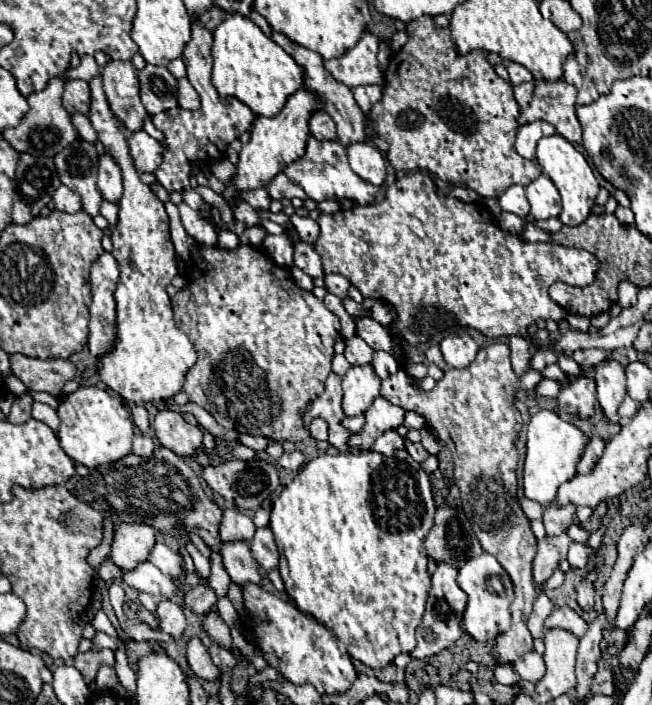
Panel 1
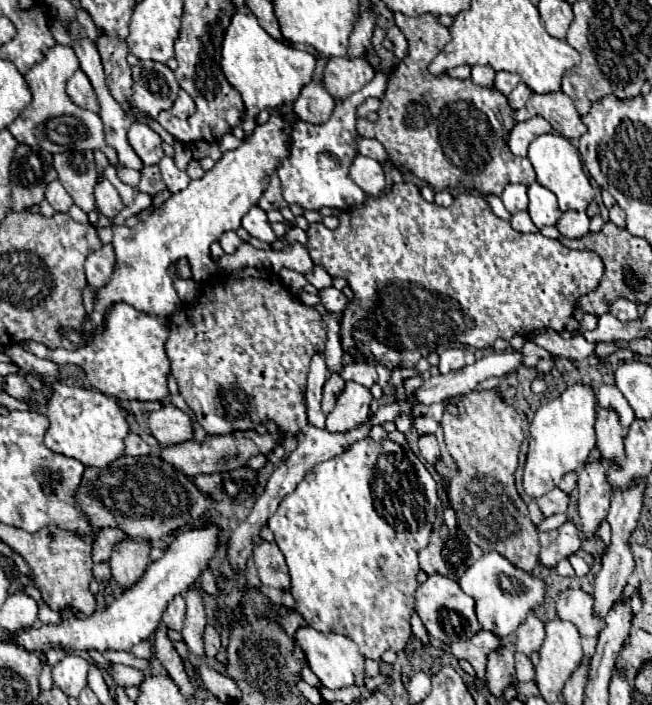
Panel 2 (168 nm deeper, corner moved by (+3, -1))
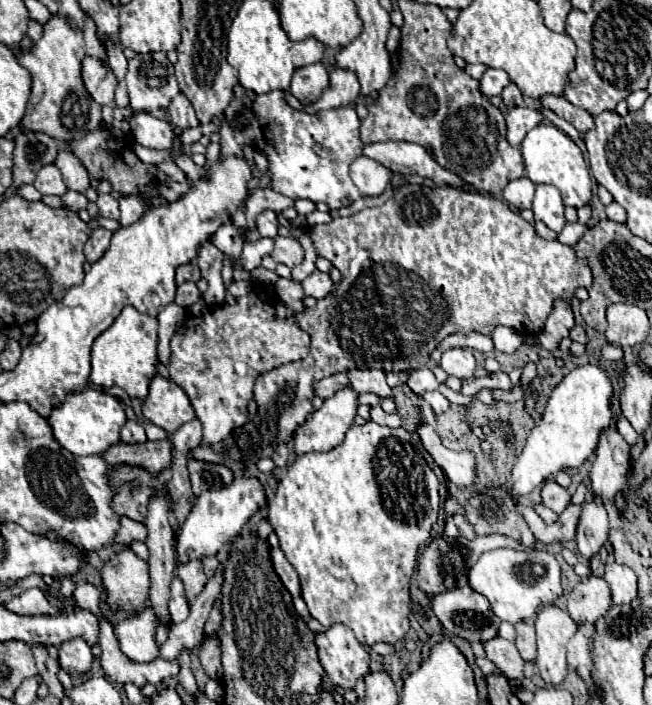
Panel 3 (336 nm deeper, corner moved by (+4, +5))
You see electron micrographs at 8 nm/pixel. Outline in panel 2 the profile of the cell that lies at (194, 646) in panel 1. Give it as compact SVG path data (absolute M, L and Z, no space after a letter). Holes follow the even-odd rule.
M188 589L186 591L186 621L182 629L182 639L186 641L188 651L194 653L196 657L204 657L204 643L202 643L204 627L206 627L206 615L204 615L202 597L198 591Z

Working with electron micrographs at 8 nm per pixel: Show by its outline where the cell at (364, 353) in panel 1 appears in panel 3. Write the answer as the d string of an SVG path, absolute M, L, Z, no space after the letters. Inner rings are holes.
M351 369L347 377L357 395L375 393L377 397L391 397L391 387L387 385L385 371L381 369Z

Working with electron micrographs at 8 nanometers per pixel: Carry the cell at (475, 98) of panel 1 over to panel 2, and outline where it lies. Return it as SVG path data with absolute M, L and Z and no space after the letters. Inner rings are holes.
M396 12L394 19L404 37L408 39L408 55L402 59L404 69L392 69L386 93L382 97L382 105L378 109L377 121L370 122L358 118L356 124L358 134L361 137L378 139L396 167L402 167L414 177L430 183L432 187L436 187L436 191L464 187L464 189L476 189L484 195L486 193L502 195L508 183L532 185L536 181L536 171L532 163L528 159L512 155L508 147L508 135L512 127L516 127L514 111L508 107L508 99L492 87L480 87L472 81L452 81L448 75L436 79L428 73L430 61L451 39L449 29L440 25L434 15L406 17Z

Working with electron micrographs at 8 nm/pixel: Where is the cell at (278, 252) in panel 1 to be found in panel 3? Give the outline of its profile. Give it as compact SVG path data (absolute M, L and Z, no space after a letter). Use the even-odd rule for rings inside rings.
M255 151L255 163L259 167L259 171L261 171L261 183L259 183L259 189L247 201L247 211L245 211L245 215L247 215L247 231L255 229L255 217L259 213L267 211L267 209L279 213L285 207L293 207L293 199L289 199L289 197L285 197L285 195L281 195L281 193L277 193L273 189L267 189L271 179L269 179L269 173L267 173L267 159L265 159L263 153Z

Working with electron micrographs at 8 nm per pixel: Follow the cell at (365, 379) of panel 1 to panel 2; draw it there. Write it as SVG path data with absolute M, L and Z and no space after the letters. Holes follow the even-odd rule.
M346 381L344 391L340 393L334 411L326 417L326 429L332 433L350 431L358 423L364 423L370 415L372 393L356 381Z

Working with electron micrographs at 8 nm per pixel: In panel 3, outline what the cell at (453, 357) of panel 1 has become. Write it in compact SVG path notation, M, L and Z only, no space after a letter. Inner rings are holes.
M447 349L443 353L439 365L447 371L447 375L459 377L461 381L469 381L469 379L473 379L477 361L469 349Z

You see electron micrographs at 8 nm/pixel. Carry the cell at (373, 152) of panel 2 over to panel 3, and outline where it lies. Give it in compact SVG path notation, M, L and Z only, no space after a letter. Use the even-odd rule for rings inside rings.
M385 141L385 143L371 143L363 147L363 155L369 159L379 161L391 171L401 171L405 175L419 175L429 177L437 185L451 185L457 189L467 189L467 183L451 173L449 169L443 169L427 149L415 143L397 143L397 141Z

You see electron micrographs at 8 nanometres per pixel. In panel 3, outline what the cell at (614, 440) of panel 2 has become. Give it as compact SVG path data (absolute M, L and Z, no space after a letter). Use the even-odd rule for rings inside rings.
M609 427L603 431L595 455L597 459L589 473L591 493L603 503L615 501L615 497L627 487L627 473L631 469L629 445L615 427Z

